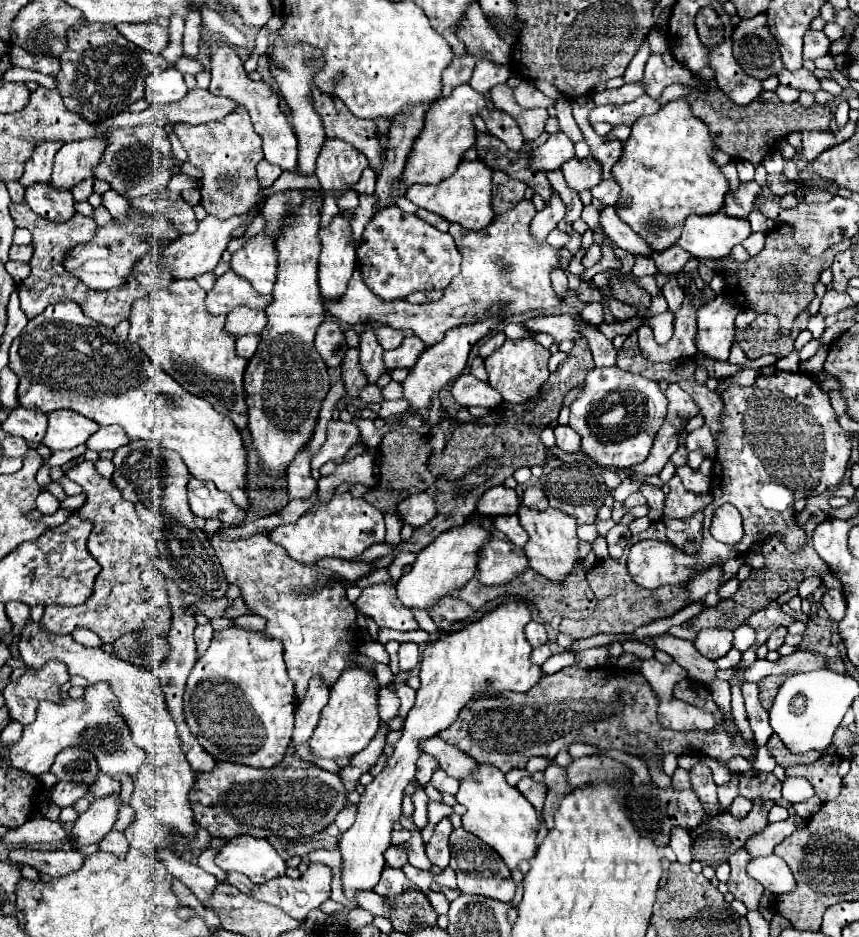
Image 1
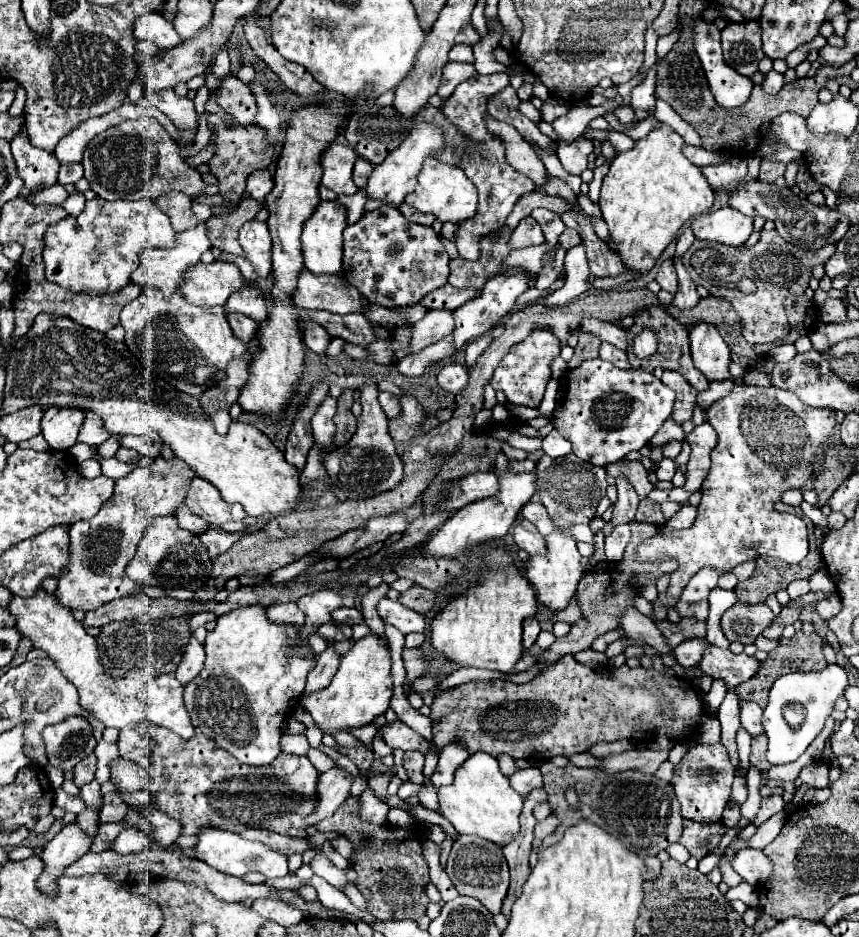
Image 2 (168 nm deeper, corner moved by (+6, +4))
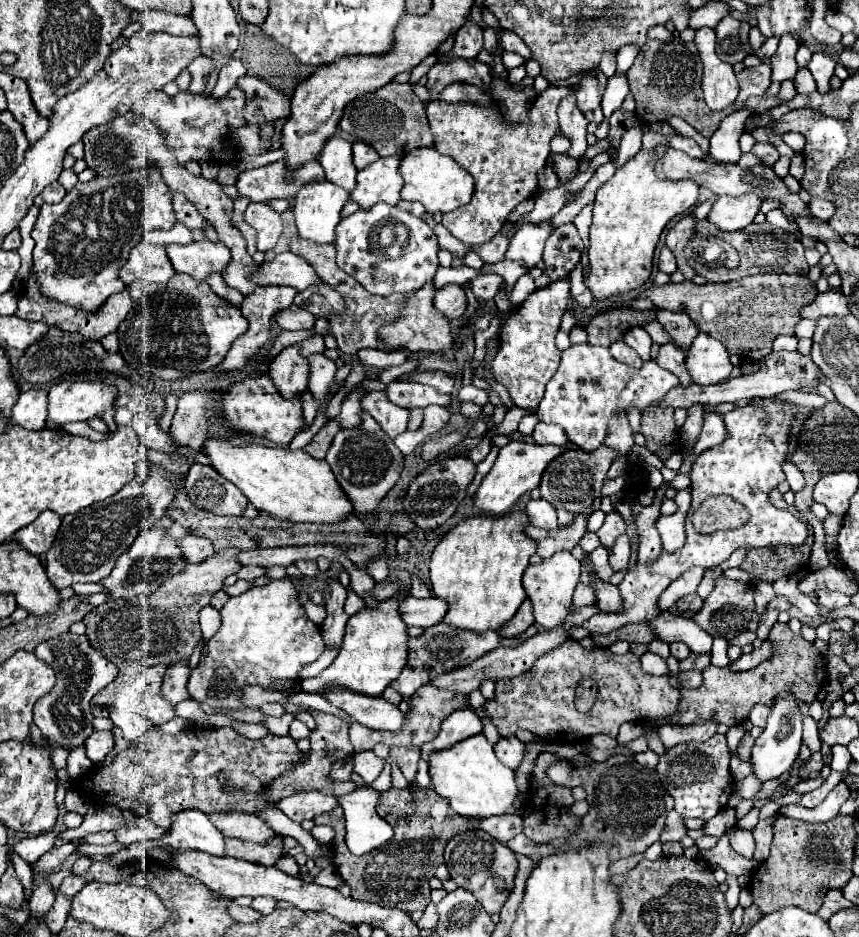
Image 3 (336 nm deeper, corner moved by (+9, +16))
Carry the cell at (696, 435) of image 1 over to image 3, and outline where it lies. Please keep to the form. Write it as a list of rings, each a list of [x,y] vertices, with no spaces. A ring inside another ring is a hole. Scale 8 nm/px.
[[[705,414],[705,420],[703,420],[703,428],[695,440],[695,446],[693,446],[693,452],[683,460],[683,466],[679,468],[677,474],[689,474],[691,472],[691,466],[695,462],[695,458],[711,448],[711,446],[717,446],[721,444],[725,438],[725,426],[723,426],[723,420],[719,414]]]

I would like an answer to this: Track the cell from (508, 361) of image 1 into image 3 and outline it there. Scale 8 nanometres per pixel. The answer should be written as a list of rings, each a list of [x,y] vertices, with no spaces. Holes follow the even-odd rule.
[[[565,276],[563,280],[555,280],[549,286],[529,294],[529,298],[509,318],[505,318],[501,326],[499,352],[491,360],[491,372],[495,380],[505,386],[513,404],[519,408],[537,408],[543,398],[545,384],[557,372],[561,352],[555,346],[555,334],[559,332],[569,298],[569,276]]]

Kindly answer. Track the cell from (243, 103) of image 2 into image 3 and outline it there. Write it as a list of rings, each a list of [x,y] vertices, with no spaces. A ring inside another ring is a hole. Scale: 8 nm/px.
[[[241,76],[235,86],[239,86],[239,90],[247,96],[243,108],[243,118],[247,124],[275,122],[289,116],[289,96],[275,92],[267,82],[255,76]]]

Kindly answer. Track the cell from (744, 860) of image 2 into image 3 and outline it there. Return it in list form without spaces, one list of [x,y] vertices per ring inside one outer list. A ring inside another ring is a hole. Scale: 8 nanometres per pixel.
[[[735,830],[731,832],[731,846],[737,854],[745,856],[745,858],[753,858],[755,852],[755,840],[753,834],[749,830]]]

